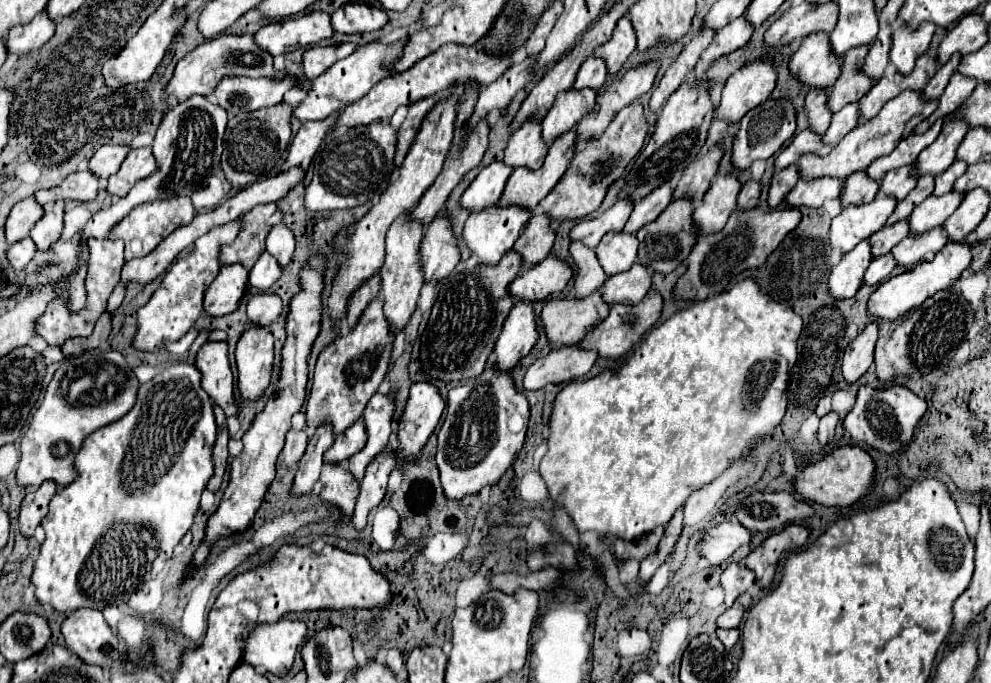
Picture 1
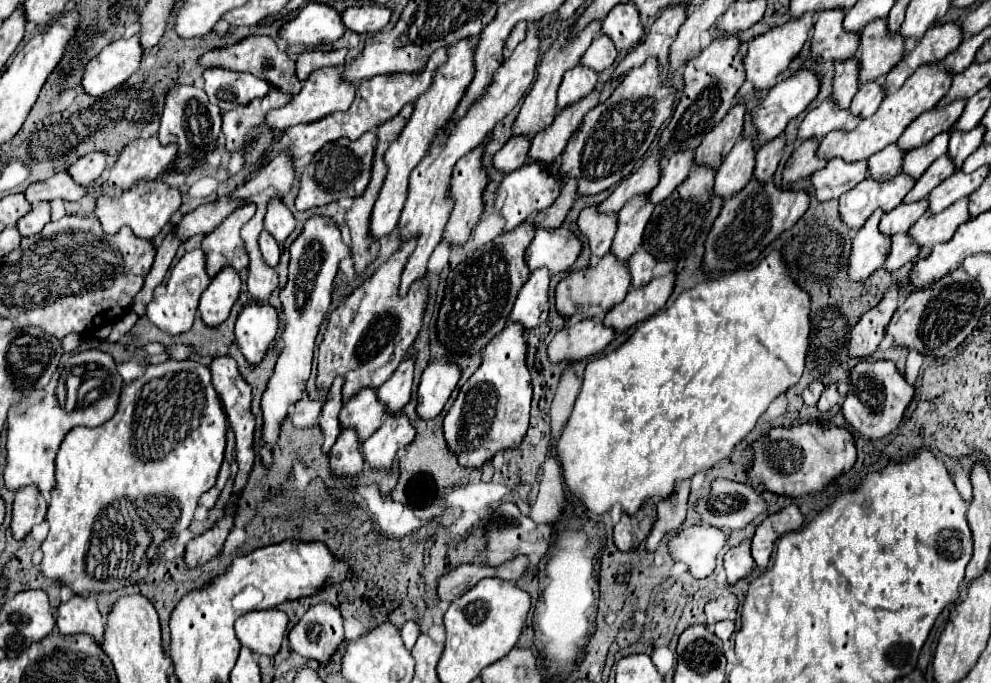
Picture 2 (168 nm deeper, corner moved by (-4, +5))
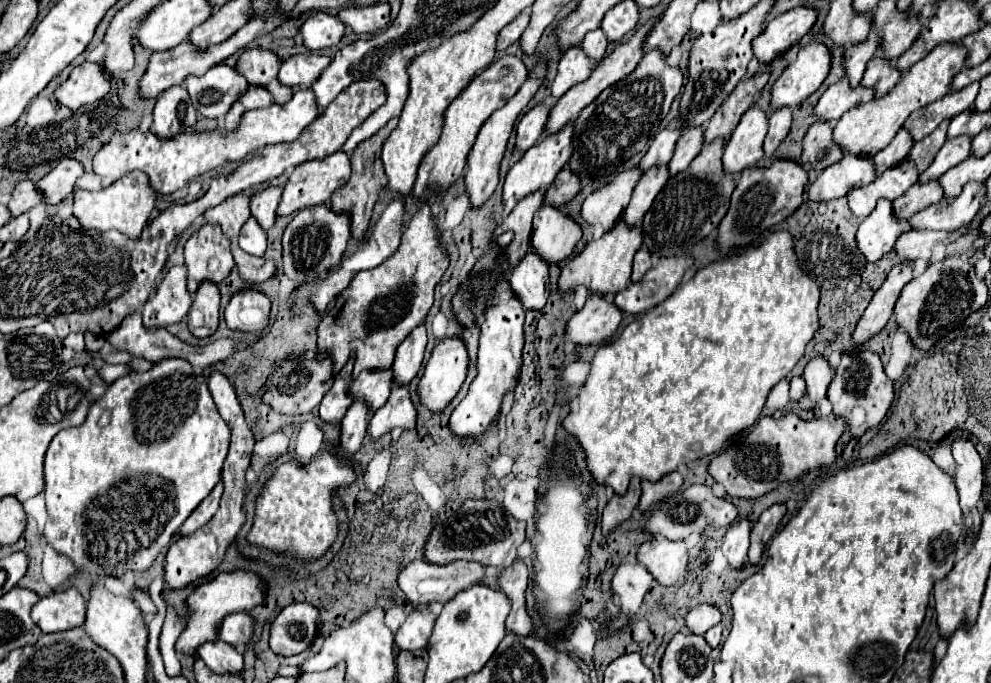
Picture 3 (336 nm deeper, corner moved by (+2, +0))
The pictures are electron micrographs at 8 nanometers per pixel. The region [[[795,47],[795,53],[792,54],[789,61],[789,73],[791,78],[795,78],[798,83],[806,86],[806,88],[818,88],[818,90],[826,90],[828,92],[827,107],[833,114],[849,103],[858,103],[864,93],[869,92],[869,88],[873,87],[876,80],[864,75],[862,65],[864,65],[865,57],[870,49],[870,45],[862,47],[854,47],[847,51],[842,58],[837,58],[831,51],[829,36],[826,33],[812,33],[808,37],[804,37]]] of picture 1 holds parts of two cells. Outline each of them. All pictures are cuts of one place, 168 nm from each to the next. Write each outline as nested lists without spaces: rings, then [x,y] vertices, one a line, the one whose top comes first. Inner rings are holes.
[[[812,33],[804,37],[795,47],[789,61],[789,73],[806,88],[830,89],[840,74],[841,60],[831,51],[826,33]]]
[[[870,45],[854,47],[843,55],[840,74],[834,85],[828,89],[827,107],[833,114],[849,103],[858,103],[864,93],[869,92],[876,80],[864,75],[862,65],[869,52]]]

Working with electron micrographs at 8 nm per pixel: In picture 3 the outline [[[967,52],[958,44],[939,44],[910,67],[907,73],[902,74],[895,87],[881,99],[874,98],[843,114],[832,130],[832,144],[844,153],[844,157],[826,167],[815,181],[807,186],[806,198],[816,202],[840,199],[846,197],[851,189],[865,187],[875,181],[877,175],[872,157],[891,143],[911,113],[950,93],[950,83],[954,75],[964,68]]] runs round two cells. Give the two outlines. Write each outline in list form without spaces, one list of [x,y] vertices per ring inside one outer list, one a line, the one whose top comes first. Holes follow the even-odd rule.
[[[958,44],[937,45],[927,56],[910,67],[907,73],[902,74],[895,87],[881,99],[874,98],[843,114],[832,130],[832,144],[844,154],[855,157],[875,157],[875,154],[891,143],[911,113],[939,101],[950,93],[950,83],[954,75],[964,68],[967,52]]]
[[[844,154],[840,161],[826,167],[807,186],[806,198],[816,202],[840,199],[846,197],[851,189],[865,187],[876,178],[872,158]]]

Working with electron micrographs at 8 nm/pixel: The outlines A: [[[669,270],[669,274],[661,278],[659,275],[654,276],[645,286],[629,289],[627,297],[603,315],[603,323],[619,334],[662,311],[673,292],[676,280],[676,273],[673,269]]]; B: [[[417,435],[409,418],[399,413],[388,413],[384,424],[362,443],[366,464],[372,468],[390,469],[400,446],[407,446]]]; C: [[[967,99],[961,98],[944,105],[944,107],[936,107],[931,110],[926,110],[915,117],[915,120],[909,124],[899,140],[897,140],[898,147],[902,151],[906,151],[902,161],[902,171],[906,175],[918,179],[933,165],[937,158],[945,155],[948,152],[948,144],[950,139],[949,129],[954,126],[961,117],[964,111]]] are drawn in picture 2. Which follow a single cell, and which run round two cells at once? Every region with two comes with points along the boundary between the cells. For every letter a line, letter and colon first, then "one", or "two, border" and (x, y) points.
A: one
B: one
C: two, border (948, 131), (937, 133), (927, 143), (906, 151)

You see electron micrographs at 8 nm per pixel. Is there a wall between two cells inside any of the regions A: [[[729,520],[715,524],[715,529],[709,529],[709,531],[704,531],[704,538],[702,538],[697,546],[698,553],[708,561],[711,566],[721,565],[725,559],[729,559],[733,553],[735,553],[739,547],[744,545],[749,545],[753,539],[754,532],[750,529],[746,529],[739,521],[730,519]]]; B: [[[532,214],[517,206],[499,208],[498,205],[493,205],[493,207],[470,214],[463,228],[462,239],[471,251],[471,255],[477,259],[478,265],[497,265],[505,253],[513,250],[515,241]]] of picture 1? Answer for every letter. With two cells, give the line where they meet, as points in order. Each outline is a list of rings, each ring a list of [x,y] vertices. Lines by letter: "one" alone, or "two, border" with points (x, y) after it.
A: one
B: one

